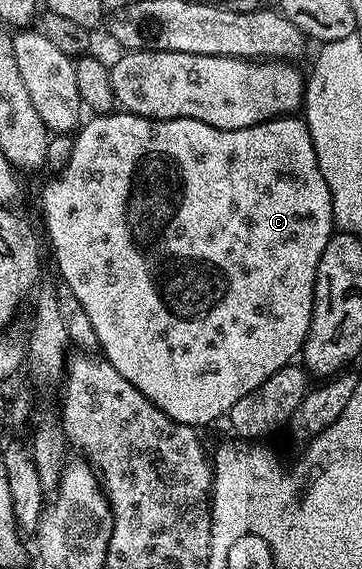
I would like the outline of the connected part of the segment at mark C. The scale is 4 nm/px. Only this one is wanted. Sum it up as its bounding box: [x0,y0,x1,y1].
[40,111,334,427]

